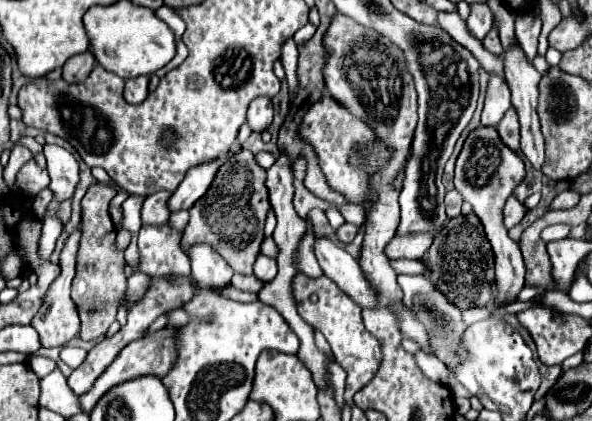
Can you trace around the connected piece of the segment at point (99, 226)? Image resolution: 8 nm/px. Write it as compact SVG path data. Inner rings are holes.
M95 183L89 187L87 195L83 197L83 237L77 253L77 273L71 287L71 299L75 301L79 315L83 321L91 321L91 327L81 327L79 337L83 341L91 341L97 337L107 335L109 325L115 321L119 299L125 293L125 255L115 245L115 225L109 215L109 203L117 195L115 187L107 187Z

